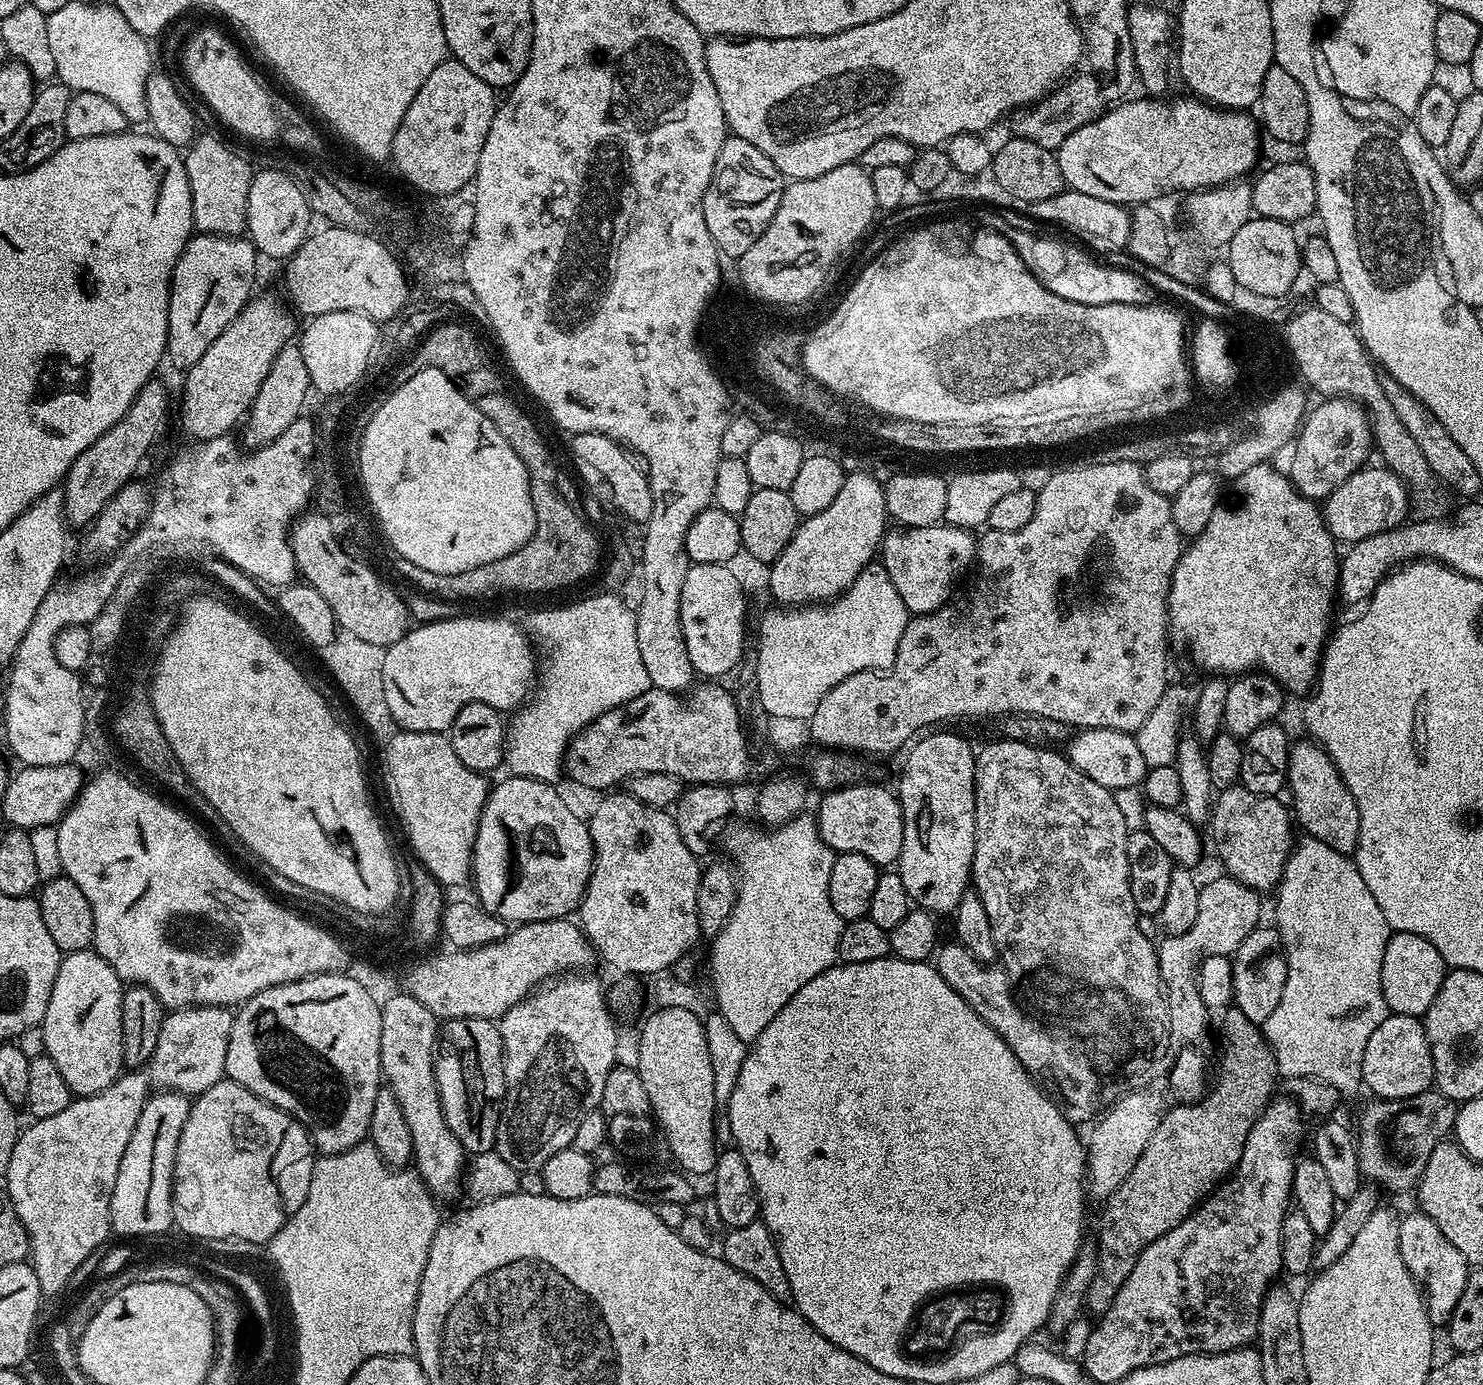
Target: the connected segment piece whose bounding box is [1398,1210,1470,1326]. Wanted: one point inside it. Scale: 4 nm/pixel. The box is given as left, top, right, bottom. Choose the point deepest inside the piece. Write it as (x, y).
(1441, 1273)

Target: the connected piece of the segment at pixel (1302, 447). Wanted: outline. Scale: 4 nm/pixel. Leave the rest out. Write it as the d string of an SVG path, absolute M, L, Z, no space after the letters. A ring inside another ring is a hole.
M1324 398L1316 409L1305 415L1302 427L1294 440L1296 449L1286 467L1292 485L1308 500L1323 501L1350 474L1369 463L1368 448L1373 447L1370 417L1362 404L1347 398Z

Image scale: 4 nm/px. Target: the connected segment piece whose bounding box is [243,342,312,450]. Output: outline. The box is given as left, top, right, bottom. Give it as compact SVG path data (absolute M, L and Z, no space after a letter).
M299 343L286 345L274 360L274 366L270 366L270 374L266 374L266 379L254 398L252 409L249 410L246 423L243 425L243 428L245 427L243 443L245 445L248 443L249 449L255 450L278 438L278 434L282 434L282 430L286 430L290 422L301 419L303 412L300 411L308 400L311 388L310 370L306 370L306 358L302 358Z

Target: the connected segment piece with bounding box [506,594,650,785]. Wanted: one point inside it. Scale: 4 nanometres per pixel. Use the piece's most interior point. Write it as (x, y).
(592, 665)

